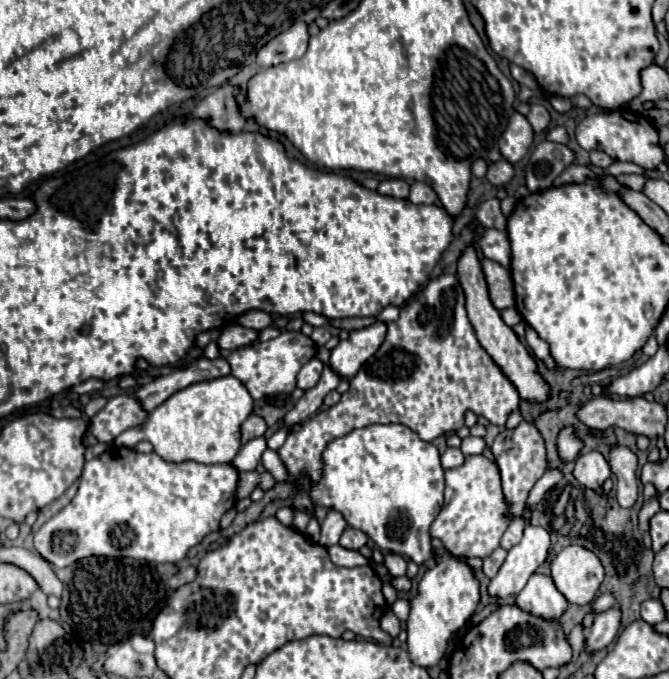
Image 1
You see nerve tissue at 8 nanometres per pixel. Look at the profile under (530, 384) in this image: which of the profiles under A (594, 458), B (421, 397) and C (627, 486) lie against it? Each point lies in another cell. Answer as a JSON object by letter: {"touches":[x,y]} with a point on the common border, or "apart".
{"A":"apart","B":{"touches":[481,344]},"C":"apart"}

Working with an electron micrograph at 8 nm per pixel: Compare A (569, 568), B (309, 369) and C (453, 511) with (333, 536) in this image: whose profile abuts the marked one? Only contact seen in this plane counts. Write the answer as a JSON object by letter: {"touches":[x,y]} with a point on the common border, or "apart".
{"A":"apart","B":"apart","C":"apart"}

